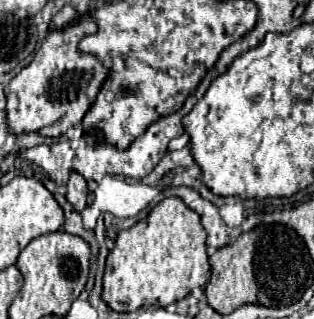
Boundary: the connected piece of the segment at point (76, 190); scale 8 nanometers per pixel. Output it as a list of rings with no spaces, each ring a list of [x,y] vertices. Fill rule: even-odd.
[[[72,174],[68,180],[68,192],[66,192],[66,200],[74,206],[76,212],[82,212],[86,208],[86,180],[80,174]]]

